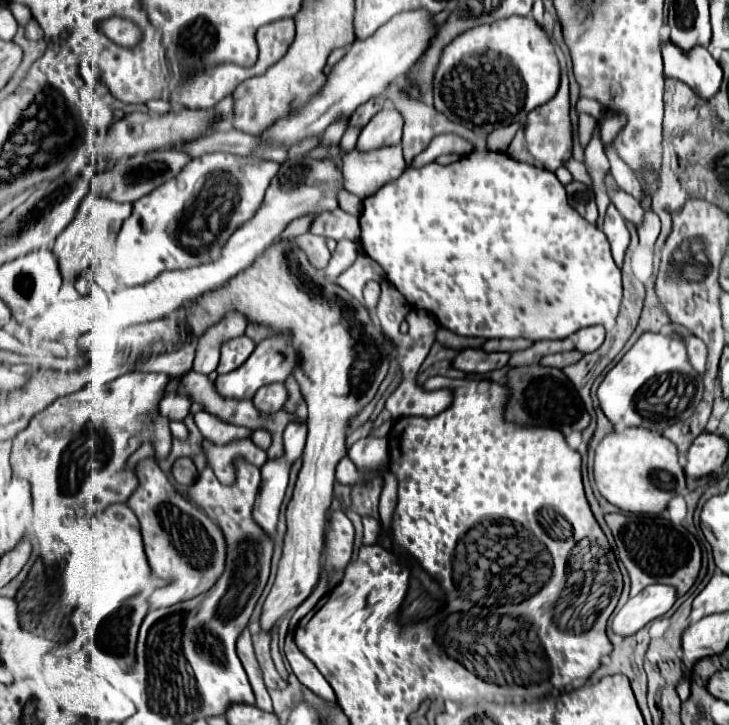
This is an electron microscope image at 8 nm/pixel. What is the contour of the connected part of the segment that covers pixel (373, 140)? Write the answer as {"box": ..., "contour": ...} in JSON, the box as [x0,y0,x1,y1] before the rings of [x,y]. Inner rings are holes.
{"box":[355,107,403,151],"contour":[[[385,107],[381,109],[381,113],[373,117],[373,121],[369,121],[369,125],[365,125],[355,149],[373,151],[385,145],[397,145],[401,143],[401,129],[403,129],[401,113],[393,107]]]}

